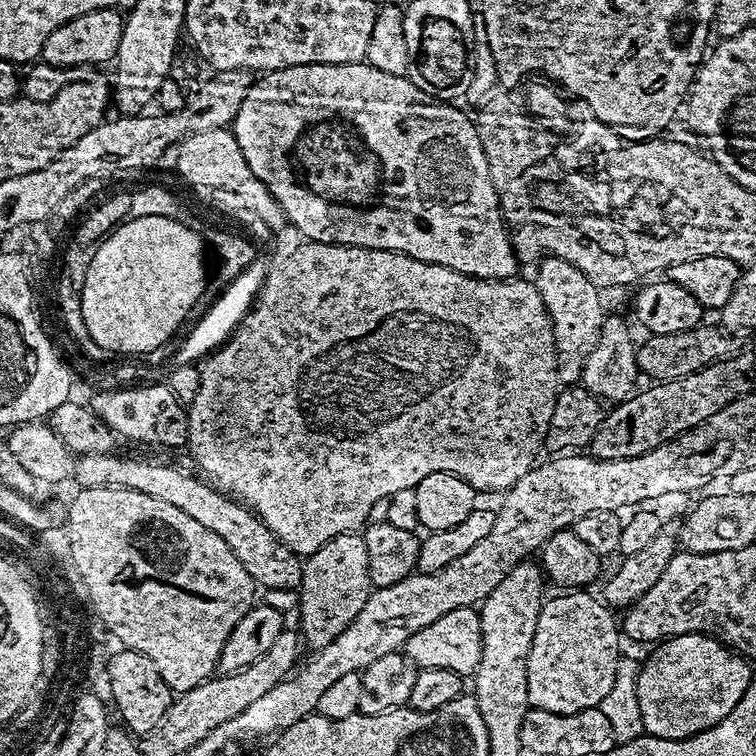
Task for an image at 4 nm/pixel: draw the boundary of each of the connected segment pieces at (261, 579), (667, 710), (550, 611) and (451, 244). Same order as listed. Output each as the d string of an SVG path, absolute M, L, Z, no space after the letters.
M115 451L99 452L98 454L77 455L75 457L74 480L77 480L77 485L80 488L129 488L130 490L138 490L142 494L150 494L150 498L159 498L162 502L170 502L170 506L175 506L177 510L183 510L190 518L195 518L202 526L206 526L206 530L214 530L214 534L218 534L218 538L222 538L222 542L226 542L226 546L230 546L230 550L234 550L234 555L238 557L238 562L242 562L242 566L246 566L246 574L250 574L250 578L256 581L261 589L265 588L296 588L300 582L300 570L302 567L301 557L297 556L294 550L290 550L290 546L286 546L279 540L277 536L271 532L260 519L255 516L250 509L245 508L243 504L233 500L232 497L224 495L219 488L213 486L207 479L190 476L183 472L180 468L175 468L172 464L159 464L156 460L135 460L132 456L116 456Z
M691 632L681 636L669 636L659 641L656 648L640 666L638 674L638 710L642 710L642 726L647 735L667 740L685 740L702 730L710 730L738 706L746 686L754 678L753 665L738 652L733 652L727 644L721 644L713 636L703 636Z
M568 590L545 599L540 605L538 630L534 630L534 642L528 655L528 703L531 707L550 710L554 714L578 714L587 708L599 708L602 698L614 683L614 670L622 655L622 632L613 609L603 599L587 596L584 590Z
M367 62L358 64L311 64L310 66L290 66L283 68L277 72L269 72L261 75L259 79L252 85L252 89L246 94L246 102L242 102L242 110L238 110L234 121L234 131L236 133L236 141L238 146L242 146L242 154L246 158L246 162L250 166L250 170L254 170L254 174L266 186L266 190L270 190L270 194L278 202L278 206L282 206L285 221L289 225L293 224L298 231L301 232L305 241L314 244L349 244L355 248L377 248L378 250L386 250L388 252L400 252L403 256L412 256L415 260L421 260L427 264L437 264L438 266L446 266L450 270L458 270L467 276L477 276L480 280L510 280L517 275L516 267L518 261L516 251L512 248L512 238L505 225L504 216L500 213L500 199L496 193L496 187L492 185L490 178L490 166L486 162L486 154L482 150L482 142L478 138L478 130L476 129L473 117L467 116L462 109L456 108L455 103L441 102L433 100L422 90L418 90L418 86L414 86L409 82L407 76L395 76L394 74L382 74L382 70L378 70L374 66L370 66Z

